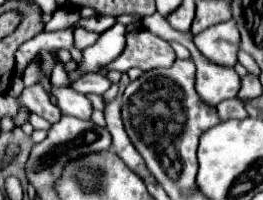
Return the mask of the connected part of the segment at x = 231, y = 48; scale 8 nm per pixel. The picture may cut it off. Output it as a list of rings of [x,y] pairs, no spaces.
[[[234,18],[204,30],[204,34],[194,36],[192,42],[210,62],[220,66],[234,66],[238,62],[236,54],[240,50],[240,34]]]

